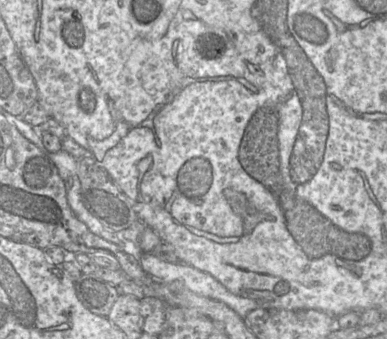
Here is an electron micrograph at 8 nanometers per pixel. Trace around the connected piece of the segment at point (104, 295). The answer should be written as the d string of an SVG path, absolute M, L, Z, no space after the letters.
M82 273L74 282L74 287L81 303L98 316L107 317L119 296L116 287L97 274Z

